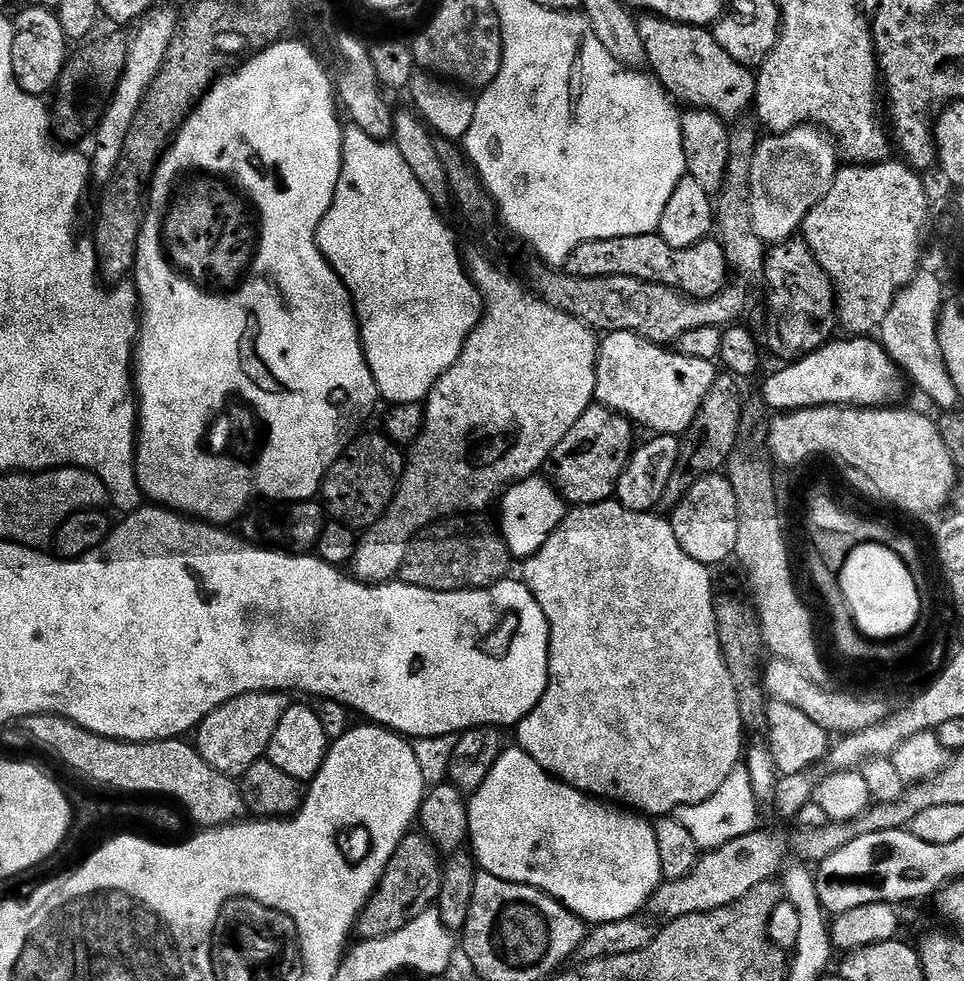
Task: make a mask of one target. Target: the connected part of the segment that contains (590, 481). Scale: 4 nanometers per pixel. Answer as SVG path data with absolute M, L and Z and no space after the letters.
M603 406L588 408L582 418L570 426L570 434L553 450L550 461L551 483L569 505L601 504L615 497L620 476L634 451L632 431L631 420Z

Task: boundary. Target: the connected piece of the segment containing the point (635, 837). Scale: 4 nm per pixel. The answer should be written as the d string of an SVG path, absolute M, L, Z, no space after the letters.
M511 746L499 753L492 769L486 774L484 781L480 783L479 788L471 793L470 799L467 801L467 819L466 829L468 828L468 840L472 843L470 847L471 855L474 857L475 863L481 869L484 868L489 877L497 880L505 880L509 884L525 884L527 888L536 888L545 896L556 900L573 916L587 922L589 925L595 926L605 924L606 922L614 922L615 920L625 920L628 916L635 917L639 908L643 909L648 903L649 897L656 892L658 887L658 857L656 854L656 833L649 821L643 815L633 814L631 811L625 810L620 806L613 806L611 803L605 802L599 798L593 798L579 792L578 789L572 788L568 784L562 784L554 776L549 776L547 772L542 770L542 766L538 766L536 762L525 754L519 746Z

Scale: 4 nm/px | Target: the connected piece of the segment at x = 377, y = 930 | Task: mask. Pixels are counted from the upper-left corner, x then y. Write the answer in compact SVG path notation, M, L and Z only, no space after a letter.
M415 834L405 836L398 850L394 850L376 888L368 897L368 901L364 903L364 908L356 920L354 932L360 940L386 938L402 930L402 926L406 926L423 912L429 911L433 903L430 898L430 886L440 881L442 864L441 861L436 861L435 854L424 845L425 837L420 836L415 836Z

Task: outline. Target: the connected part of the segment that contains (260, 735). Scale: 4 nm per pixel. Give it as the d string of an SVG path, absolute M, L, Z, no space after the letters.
M270 692L242 694L210 713L200 727L195 729L196 752L214 770L224 776L238 778L254 761L261 759L268 751L268 743L282 718L286 707L285 697Z

